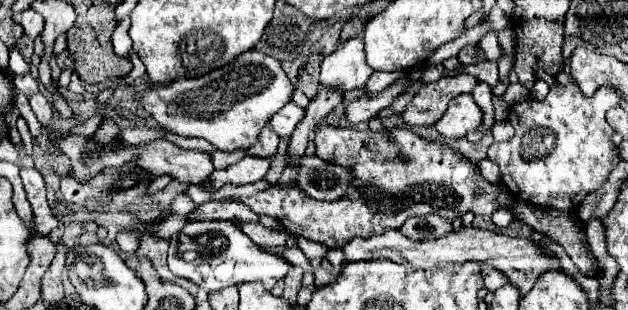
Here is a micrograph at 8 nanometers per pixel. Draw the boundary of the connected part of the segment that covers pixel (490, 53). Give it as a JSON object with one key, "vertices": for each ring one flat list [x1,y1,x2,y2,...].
{"vertices":[[487,32,487,34,483,36,483,40,479,42,479,46,483,48,487,60,491,60,491,62,495,62,495,60,501,56,501,46,499,46,499,42,497,42,497,32]]}

